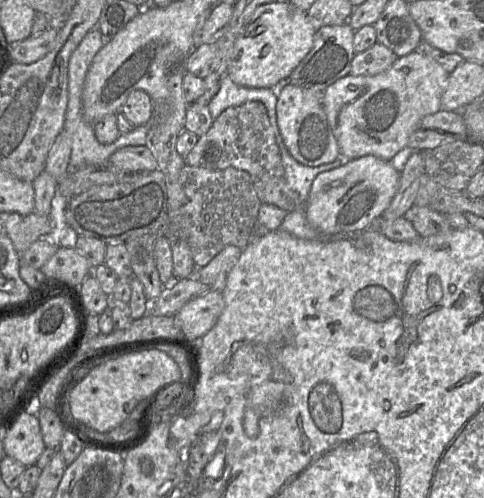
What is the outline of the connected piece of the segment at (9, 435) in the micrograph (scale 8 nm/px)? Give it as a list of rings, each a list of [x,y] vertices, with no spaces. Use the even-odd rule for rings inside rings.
[[[23,412],[8,431],[1,431],[4,455],[25,467],[34,466],[46,449],[39,420],[35,414]]]

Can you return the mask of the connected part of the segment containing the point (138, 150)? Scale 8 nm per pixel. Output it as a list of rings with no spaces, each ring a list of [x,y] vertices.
[[[146,145],[116,150],[109,158],[109,165],[125,172],[153,171],[158,168],[156,159]]]

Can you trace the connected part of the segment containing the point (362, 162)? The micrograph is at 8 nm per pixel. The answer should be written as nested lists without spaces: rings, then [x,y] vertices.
[[[374,155],[351,159],[342,166],[319,173],[306,202],[306,219],[311,227],[328,234],[360,232],[374,224],[398,190],[400,172],[391,161]]]

